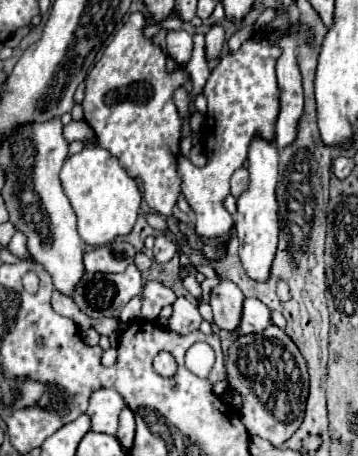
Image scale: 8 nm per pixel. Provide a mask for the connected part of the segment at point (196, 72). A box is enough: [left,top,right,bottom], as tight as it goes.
[186,35,210,99]

